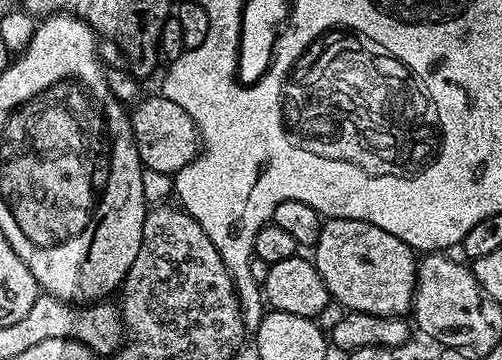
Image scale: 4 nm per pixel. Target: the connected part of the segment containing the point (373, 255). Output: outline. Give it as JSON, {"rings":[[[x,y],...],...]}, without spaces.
{"rings":[[[330,218],[322,225],[311,258],[319,276],[323,276],[323,284],[327,284],[330,299],[345,306],[346,311],[388,318],[412,311],[419,258],[399,236],[391,236],[391,232],[363,220]]]}

